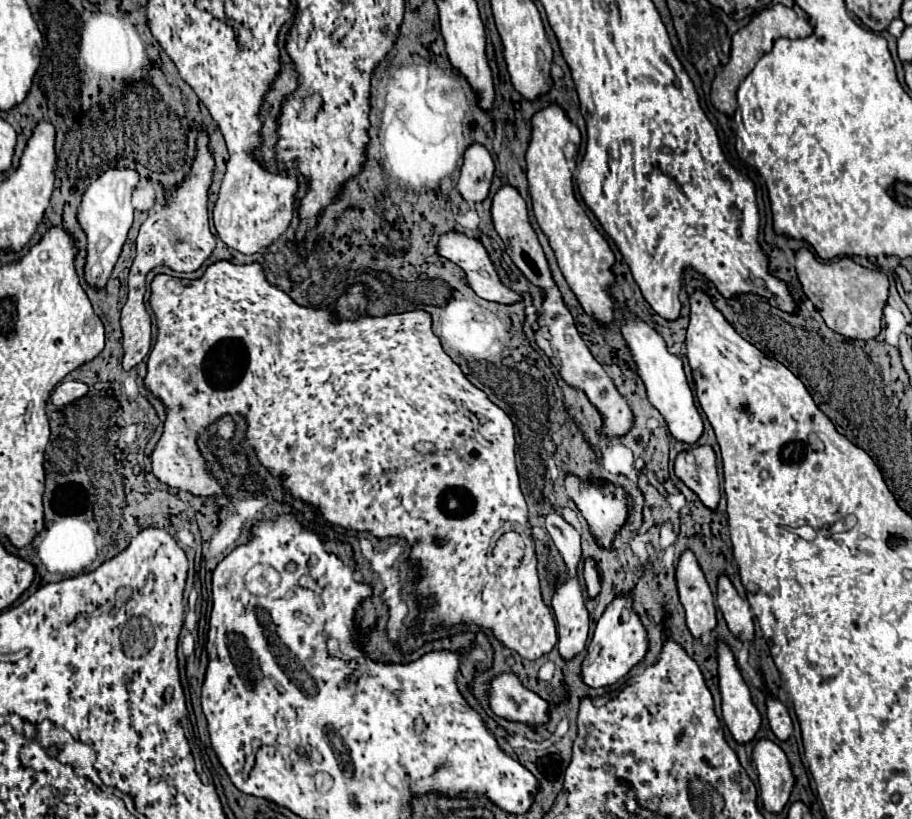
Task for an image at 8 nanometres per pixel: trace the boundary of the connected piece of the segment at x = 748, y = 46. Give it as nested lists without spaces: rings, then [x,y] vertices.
[[[771,5],[765,7],[761,13],[757,13],[745,27],[741,27],[735,35],[733,35],[733,43],[731,43],[731,59],[729,63],[723,67],[721,73],[715,75],[713,79],[713,87],[711,87],[711,103],[727,115],[733,115],[737,109],[737,101],[735,101],[735,93],[739,83],[751,73],[751,69],[755,67],[755,63],[771,51],[775,39],[779,37],[787,37],[787,39],[805,39],[813,33],[813,27],[801,19],[793,9],[785,7],[785,5]]]

